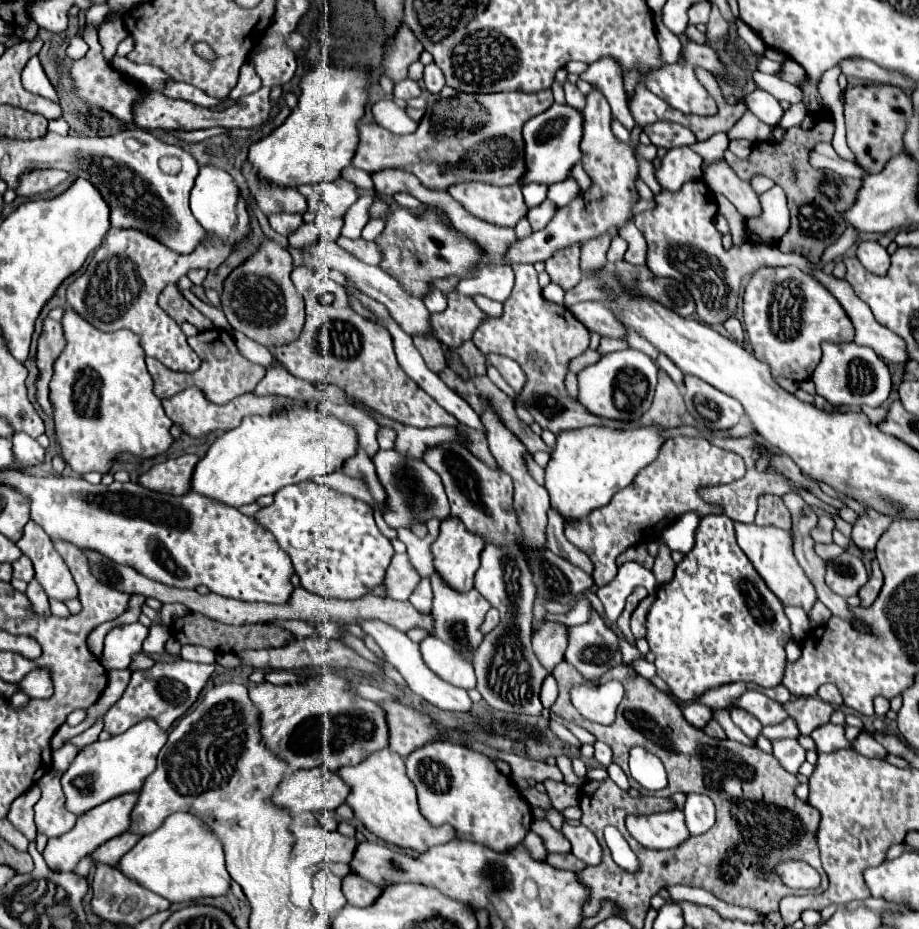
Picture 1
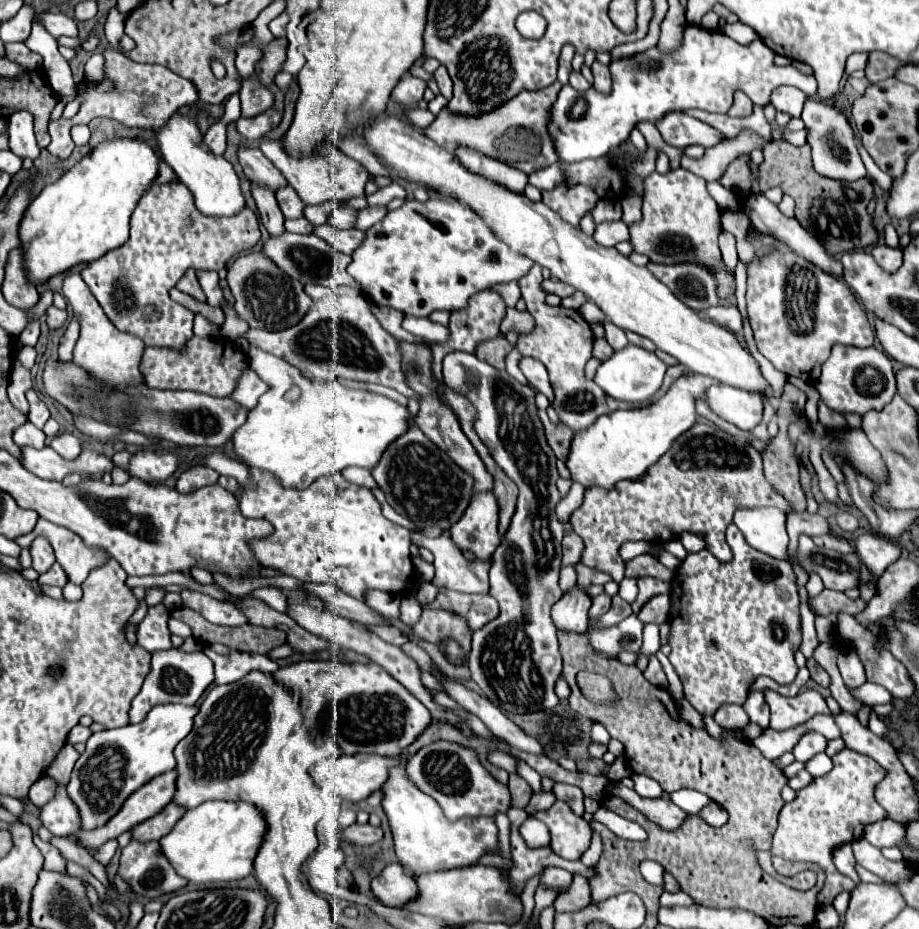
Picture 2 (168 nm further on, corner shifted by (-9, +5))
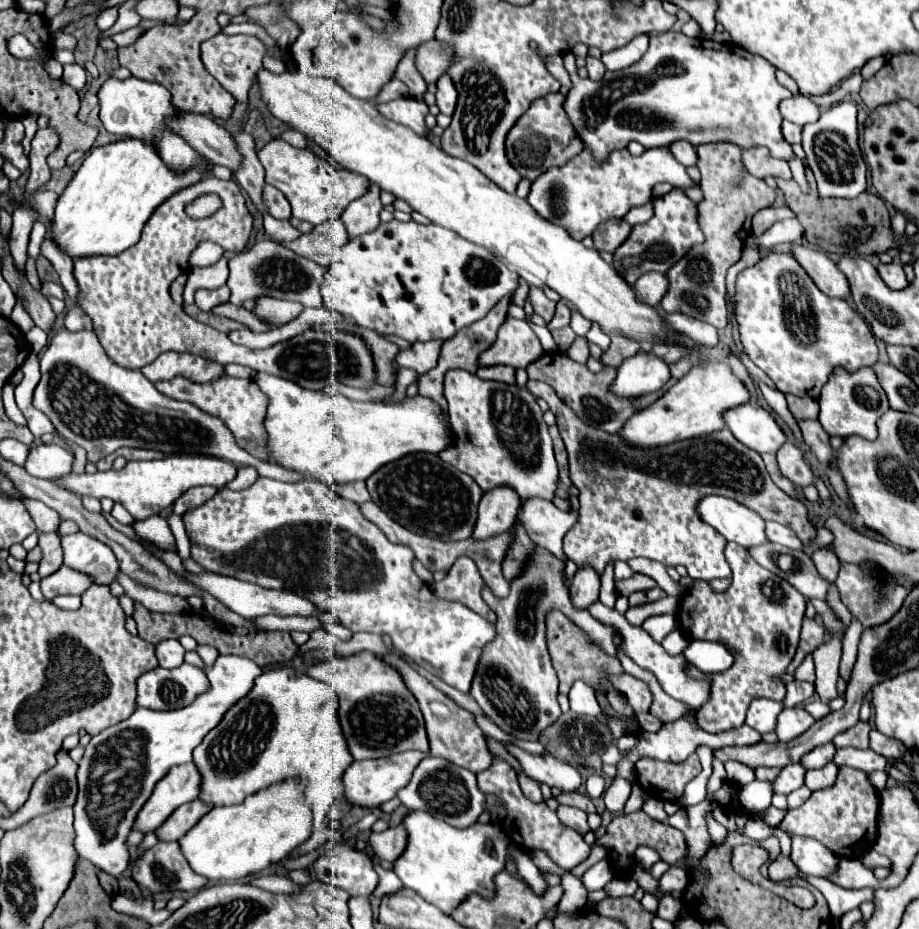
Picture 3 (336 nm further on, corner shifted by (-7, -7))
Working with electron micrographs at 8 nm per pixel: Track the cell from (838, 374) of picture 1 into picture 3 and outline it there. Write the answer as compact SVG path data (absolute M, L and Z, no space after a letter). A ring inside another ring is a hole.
M837 367L829 375L829 381L821 391L819 405L821 405L819 421L829 435L837 435L843 439L849 435L859 435L869 441L877 437L877 425L875 425L877 419L889 409L887 395L879 385L871 367L863 367L855 373L847 373L843 367Z

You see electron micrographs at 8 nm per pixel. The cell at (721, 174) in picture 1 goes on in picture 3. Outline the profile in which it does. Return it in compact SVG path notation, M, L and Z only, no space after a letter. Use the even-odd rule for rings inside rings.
M793 245L793 257L801 263L813 283L833 299L847 299L851 295L847 277L837 269L837 265L823 253L807 245Z

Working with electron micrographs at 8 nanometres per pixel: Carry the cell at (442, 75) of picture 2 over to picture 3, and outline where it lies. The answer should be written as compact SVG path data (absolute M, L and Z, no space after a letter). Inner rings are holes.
M443 75L437 81L437 107L441 109L443 115L453 115L455 105L457 105L457 89L455 89L451 77Z

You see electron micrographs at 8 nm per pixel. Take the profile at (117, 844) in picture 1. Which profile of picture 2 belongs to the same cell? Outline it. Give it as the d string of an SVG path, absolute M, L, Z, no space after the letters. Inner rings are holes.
M169 803L161 813L143 821L141 825L133 827L131 835L137 841L159 841L161 837L165 837L173 829L173 825L181 819L183 813L185 813L185 809L177 807L175 803Z

